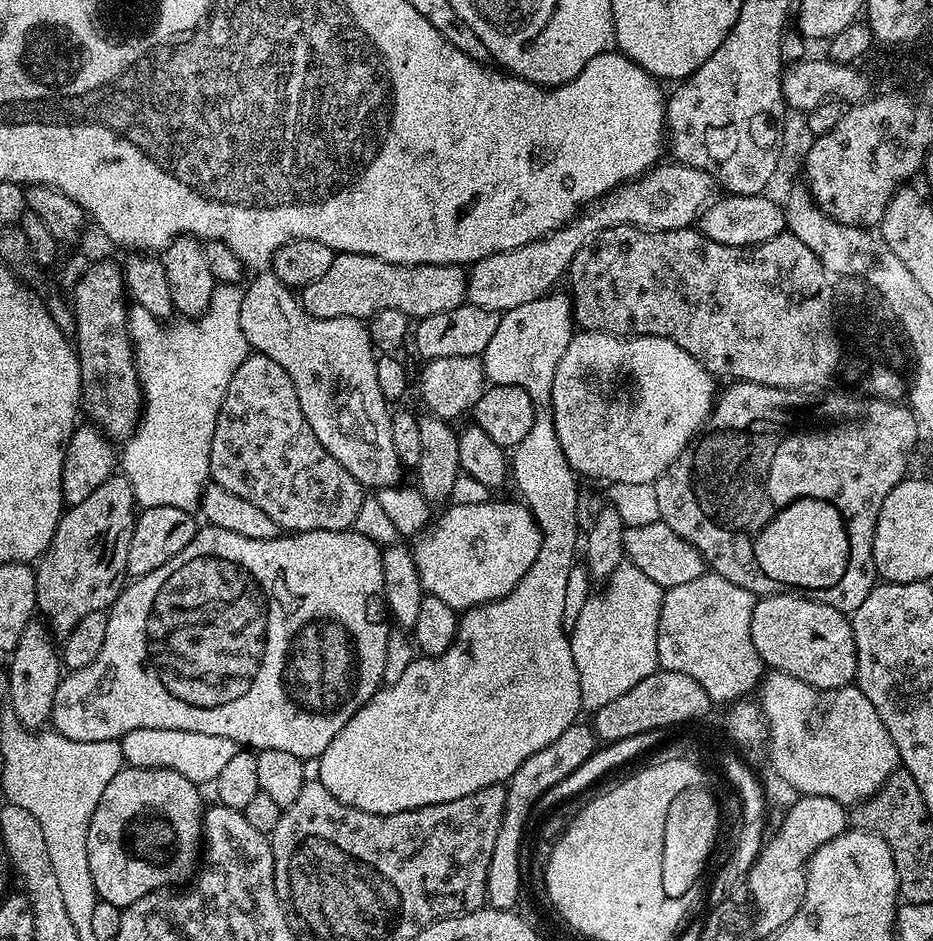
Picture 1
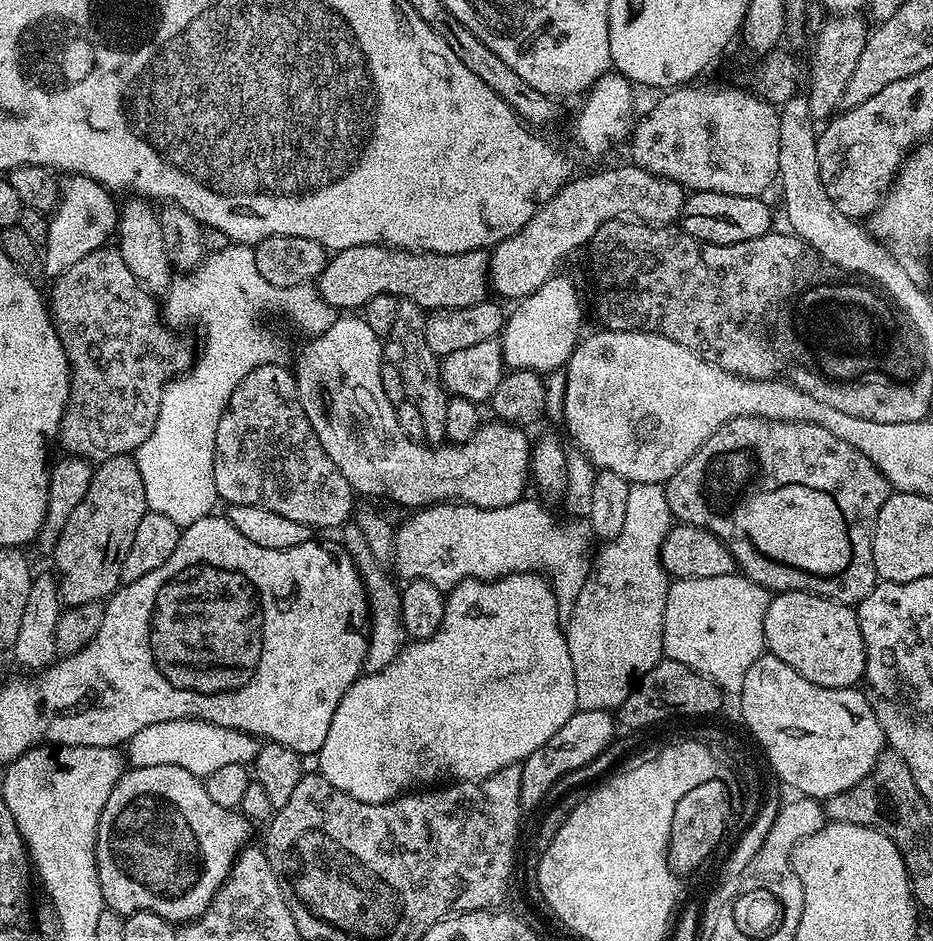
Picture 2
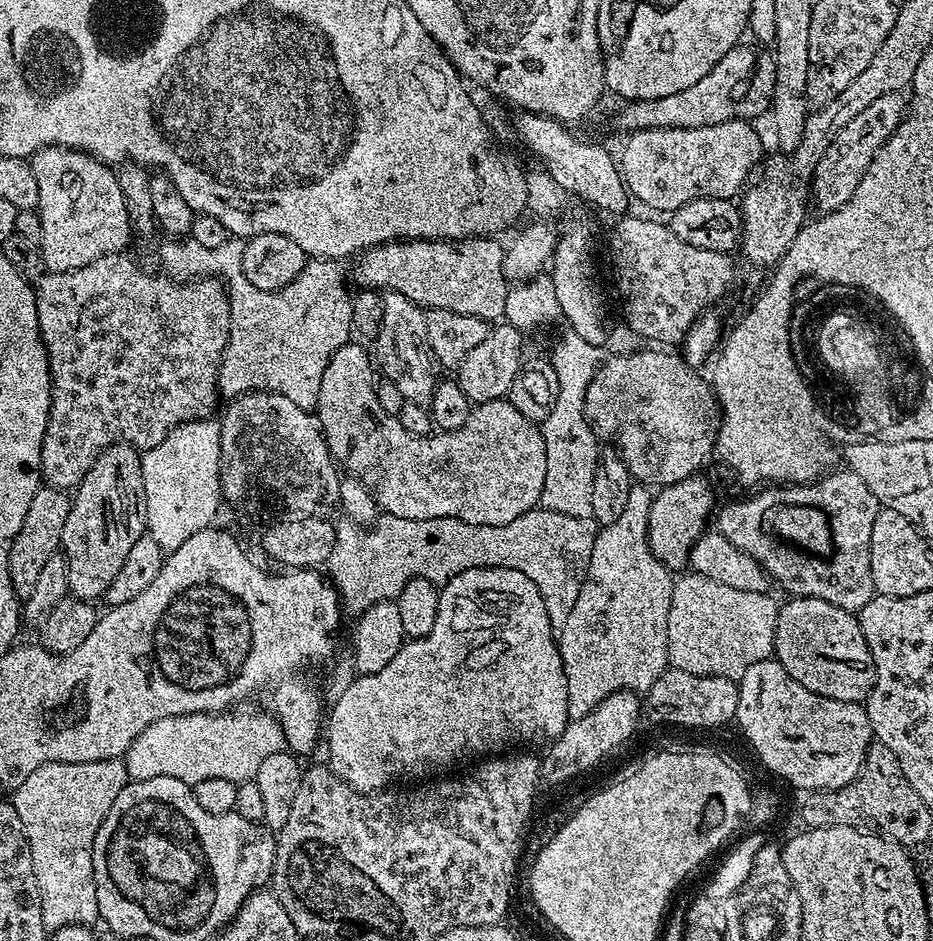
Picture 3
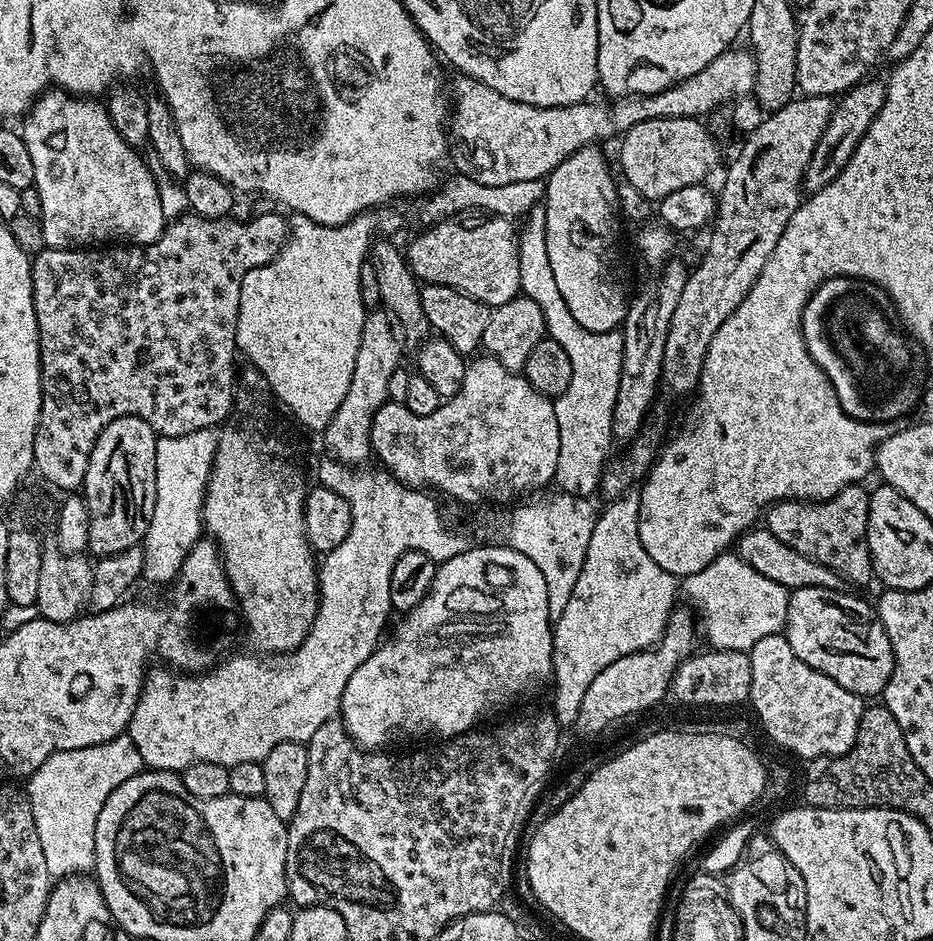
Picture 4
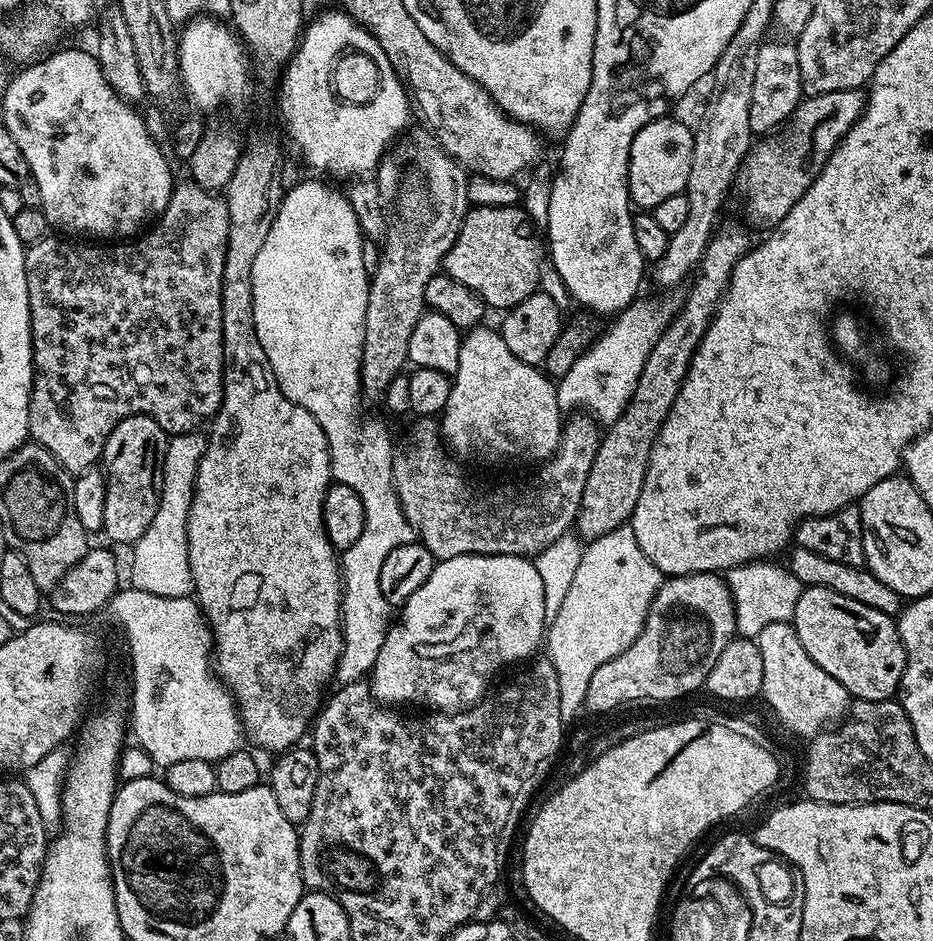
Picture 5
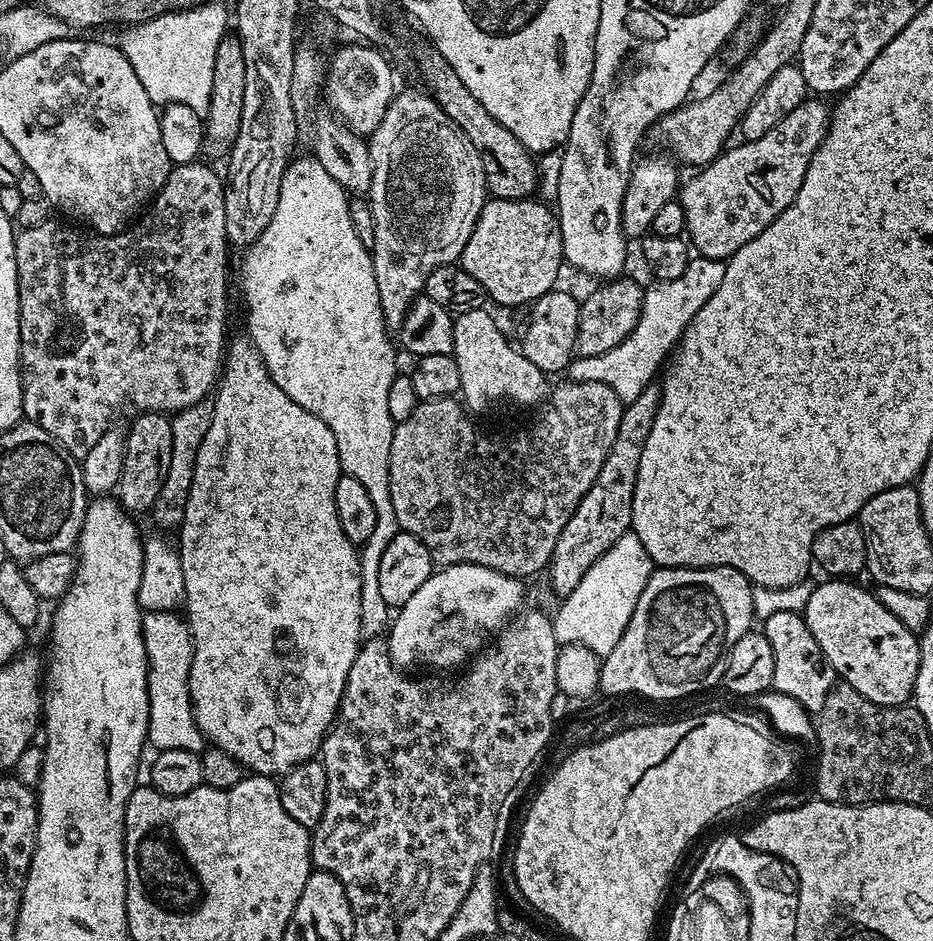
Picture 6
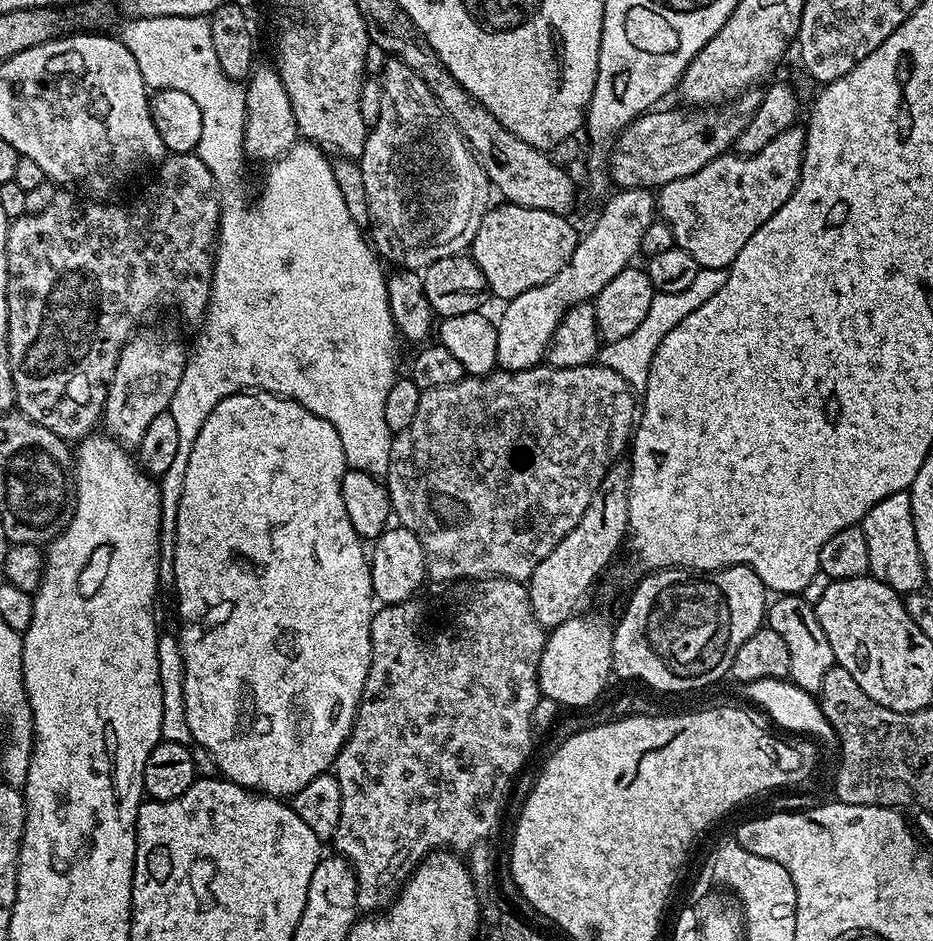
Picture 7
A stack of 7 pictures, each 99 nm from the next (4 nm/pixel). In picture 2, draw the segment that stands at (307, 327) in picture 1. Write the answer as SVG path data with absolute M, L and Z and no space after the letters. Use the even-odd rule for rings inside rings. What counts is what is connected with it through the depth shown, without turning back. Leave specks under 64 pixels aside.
M341 315L332 323L330 330L311 337L307 343L294 367L302 410L310 426L314 426L314 434L318 434L318 442L322 442L322 450L326 450L326 454L330 454L330 462L342 470L342 478L350 482L353 493L393 500L407 510L445 502L473 504L479 508L505 508L525 495L524 487L530 484L532 444L520 433L523 431L512 426L484 426L464 444L445 442L439 446L414 441L405 434L402 426L398 426L396 405L392 403L391 396L382 394L382 382L386 378L382 337L374 334L359 315Z

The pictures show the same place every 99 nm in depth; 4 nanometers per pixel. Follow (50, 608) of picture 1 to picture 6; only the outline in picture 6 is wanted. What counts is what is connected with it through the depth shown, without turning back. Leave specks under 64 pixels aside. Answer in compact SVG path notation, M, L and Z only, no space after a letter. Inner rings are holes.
M144 410L137 416L140 417L126 430L125 460L118 485L118 499L132 514L147 513L156 505L162 482L166 482L166 474L170 470L170 450L174 446L172 422L165 413Z

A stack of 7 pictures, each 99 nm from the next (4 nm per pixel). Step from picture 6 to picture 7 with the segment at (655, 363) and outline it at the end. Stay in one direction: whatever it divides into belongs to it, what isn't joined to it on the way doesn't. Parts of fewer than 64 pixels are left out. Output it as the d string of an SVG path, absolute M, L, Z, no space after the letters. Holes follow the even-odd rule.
M701 268L698 278L686 290L681 290L679 294L662 294L657 292L654 302L650 302L650 310L646 318L633 330L632 333L626 334L626 338L618 338L617 341L610 341L601 347L598 353L599 363L604 367L614 370L614 374L622 374L626 382L631 386L633 392L643 393L646 382L650 378L650 362L654 362L654 354L658 346L662 346L662 338L686 318L686 314L694 314L702 302L710 302L718 290L726 283L728 277L728 268Z

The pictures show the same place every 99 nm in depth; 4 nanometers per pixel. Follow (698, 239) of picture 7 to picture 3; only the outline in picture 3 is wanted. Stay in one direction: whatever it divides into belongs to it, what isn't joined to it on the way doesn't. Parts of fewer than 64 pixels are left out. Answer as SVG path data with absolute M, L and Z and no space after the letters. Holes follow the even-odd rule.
M889 90L878 94L870 106L858 110L842 130L836 132L836 136L826 146L822 158L816 164L816 173L812 175L810 192L813 197L820 200L829 200L831 207L839 207L852 196L854 190L858 188L858 182L866 174L874 154L888 140L892 131L895 130L900 121L904 118L906 111L906 96L897 90Z

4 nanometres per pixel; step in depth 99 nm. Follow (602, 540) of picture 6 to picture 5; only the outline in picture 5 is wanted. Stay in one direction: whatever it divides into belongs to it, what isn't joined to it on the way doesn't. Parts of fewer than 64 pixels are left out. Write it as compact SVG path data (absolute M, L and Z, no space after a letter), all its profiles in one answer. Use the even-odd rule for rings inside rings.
M721 223L712 233L712 240L706 246L691 281L692 289L689 290L688 297L682 300L676 317L668 323L662 338L658 338L654 350L650 350L650 358L646 358L646 366L642 366L642 378L638 378L632 401L613 424L607 425L606 431L601 435L598 454L594 454L594 466L590 466L586 490L582 490L580 513L576 515L574 525L575 531L585 541L610 534L610 530L621 528L631 521L634 506L638 506L638 494L642 494L642 482L646 478L650 454L662 430L662 422L666 422L670 406L674 406L674 398L678 398L678 390L690 370L690 362L724 298L732 271L748 253L749 229L741 224Z

